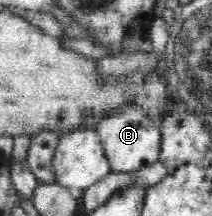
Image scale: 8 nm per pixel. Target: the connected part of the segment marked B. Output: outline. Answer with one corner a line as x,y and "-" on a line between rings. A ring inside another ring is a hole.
129,106
107,114
95,128
103,145
111,172
128,173
158,161
162,150
162,130
158,122
149,118
142,106

